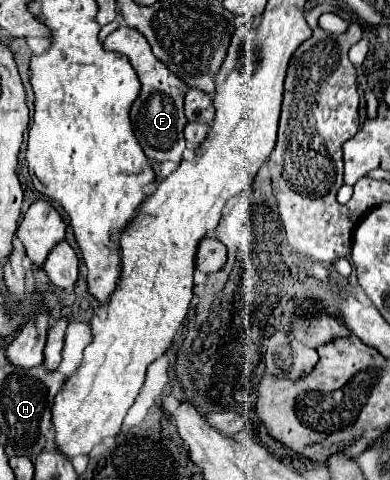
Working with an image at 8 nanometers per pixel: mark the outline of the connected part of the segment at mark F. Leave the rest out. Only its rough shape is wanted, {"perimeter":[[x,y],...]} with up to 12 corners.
{"perimeter":[[129,27],[103,41],[141,91],[131,115],[145,155],[179,163],[187,85]]}

